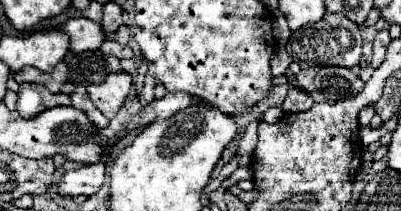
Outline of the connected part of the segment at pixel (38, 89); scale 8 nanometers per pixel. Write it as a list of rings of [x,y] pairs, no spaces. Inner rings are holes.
[[[35,83],[21,84],[17,91],[17,107],[16,110],[23,117],[35,117],[37,113],[51,109],[51,107],[59,107],[59,105],[71,105],[69,95],[63,93],[49,93],[43,85]]]

